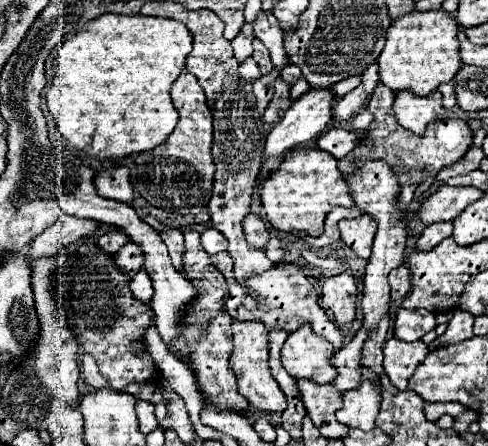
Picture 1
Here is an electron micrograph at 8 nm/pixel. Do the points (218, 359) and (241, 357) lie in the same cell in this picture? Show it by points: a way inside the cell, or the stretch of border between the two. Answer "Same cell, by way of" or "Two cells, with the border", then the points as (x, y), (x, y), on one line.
Two cells, with the border (233, 320), (231, 324), (233, 349), (230, 355), (229, 368), (236, 376), (240, 395), (243, 395), (250, 402), (252, 408)

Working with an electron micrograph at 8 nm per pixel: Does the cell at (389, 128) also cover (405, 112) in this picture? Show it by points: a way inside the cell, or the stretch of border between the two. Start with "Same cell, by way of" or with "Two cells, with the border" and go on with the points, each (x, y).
Two cells, with the border (395, 94), (393, 108), (398, 123), (404, 129), (412, 131), (417, 136), (423, 135), (429, 124), (445, 119), (448, 116)

